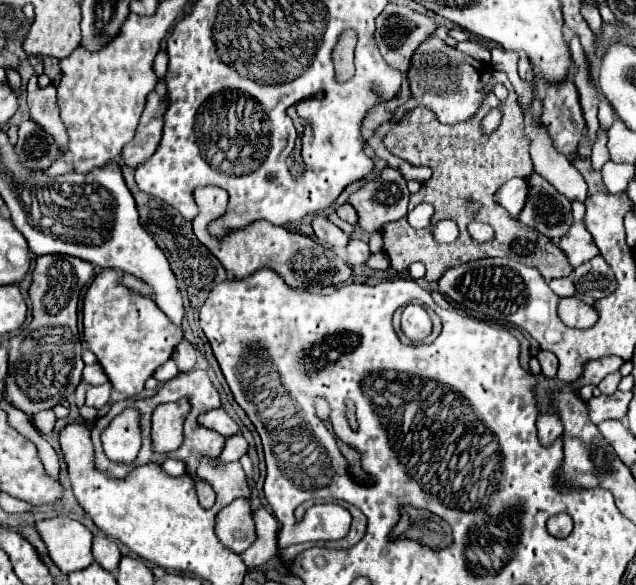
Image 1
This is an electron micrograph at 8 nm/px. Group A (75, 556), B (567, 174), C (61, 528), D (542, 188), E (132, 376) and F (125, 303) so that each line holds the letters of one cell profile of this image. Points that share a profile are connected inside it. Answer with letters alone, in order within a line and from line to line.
A C
B
D
E F

